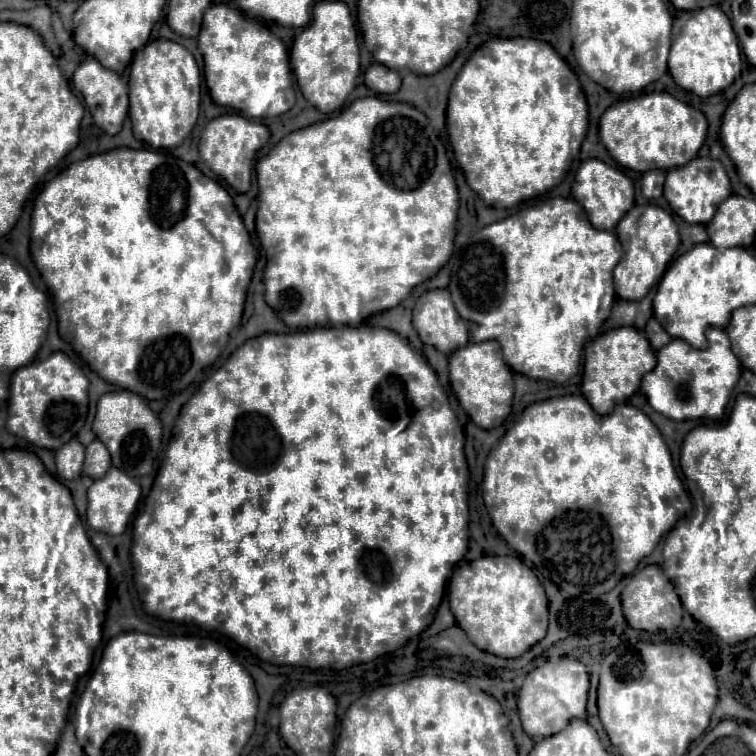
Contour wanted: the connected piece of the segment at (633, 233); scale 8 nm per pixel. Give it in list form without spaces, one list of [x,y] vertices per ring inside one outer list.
[[[634,205],[618,223],[616,235],[624,247],[624,257],[614,269],[616,293],[628,301],[640,301],[650,291],[650,287],[660,281],[668,263],[672,261],[680,243],[678,227],[672,215],[664,209],[656,205]]]

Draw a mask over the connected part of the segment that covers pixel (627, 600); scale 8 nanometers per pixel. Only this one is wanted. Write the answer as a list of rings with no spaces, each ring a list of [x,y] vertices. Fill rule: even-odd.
[[[648,565],[630,577],[628,585],[622,591],[622,609],[632,629],[642,629],[650,633],[676,629],[682,623],[684,613],[682,603],[674,591],[674,585],[668,581],[668,577],[662,573],[658,565]]]

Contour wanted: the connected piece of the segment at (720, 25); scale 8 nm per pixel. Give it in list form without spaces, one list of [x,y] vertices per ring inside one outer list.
[[[718,5],[704,7],[698,11],[680,11],[676,15],[672,27],[668,71],[682,89],[698,97],[716,95],[732,85],[732,81],[740,75],[740,67],[742,67],[742,57],[736,33],[732,31],[730,19]]]

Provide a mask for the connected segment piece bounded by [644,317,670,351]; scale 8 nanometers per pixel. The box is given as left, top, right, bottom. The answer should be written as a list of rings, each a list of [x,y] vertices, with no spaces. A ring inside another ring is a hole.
[[[654,317],[648,321],[648,325],[644,329],[644,335],[648,337],[648,341],[650,341],[650,345],[652,345],[654,351],[658,351],[660,347],[664,347],[670,341],[670,335],[662,329],[662,325]]]

